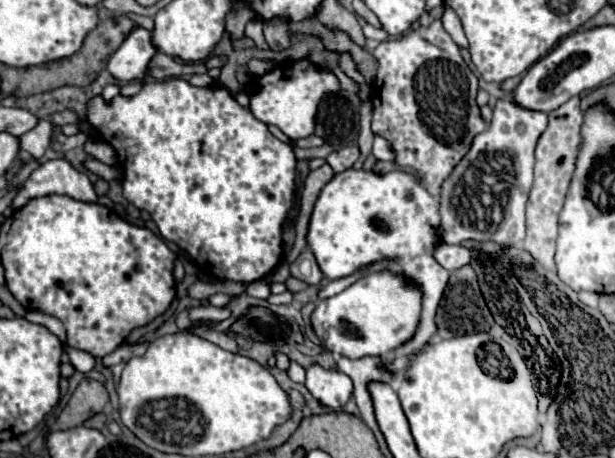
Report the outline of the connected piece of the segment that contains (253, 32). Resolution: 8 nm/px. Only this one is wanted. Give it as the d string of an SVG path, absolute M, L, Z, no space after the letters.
M251 19L251 21L247 23L247 27L245 27L245 35L247 35L247 37L251 37L251 39L255 41L255 45L257 45L257 47L267 49L265 39L263 39L263 31L261 31L260 19Z

